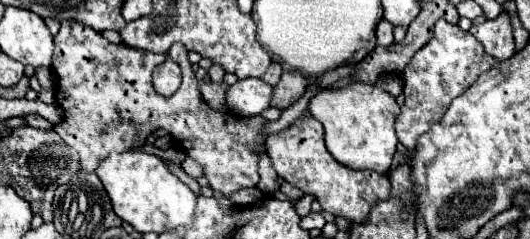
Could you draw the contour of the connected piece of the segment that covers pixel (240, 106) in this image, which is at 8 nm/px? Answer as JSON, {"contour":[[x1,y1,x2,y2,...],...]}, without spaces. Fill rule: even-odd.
{"contour":[[244,78,226,90,226,104,240,116,256,116,270,106,272,86,260,78]]}

